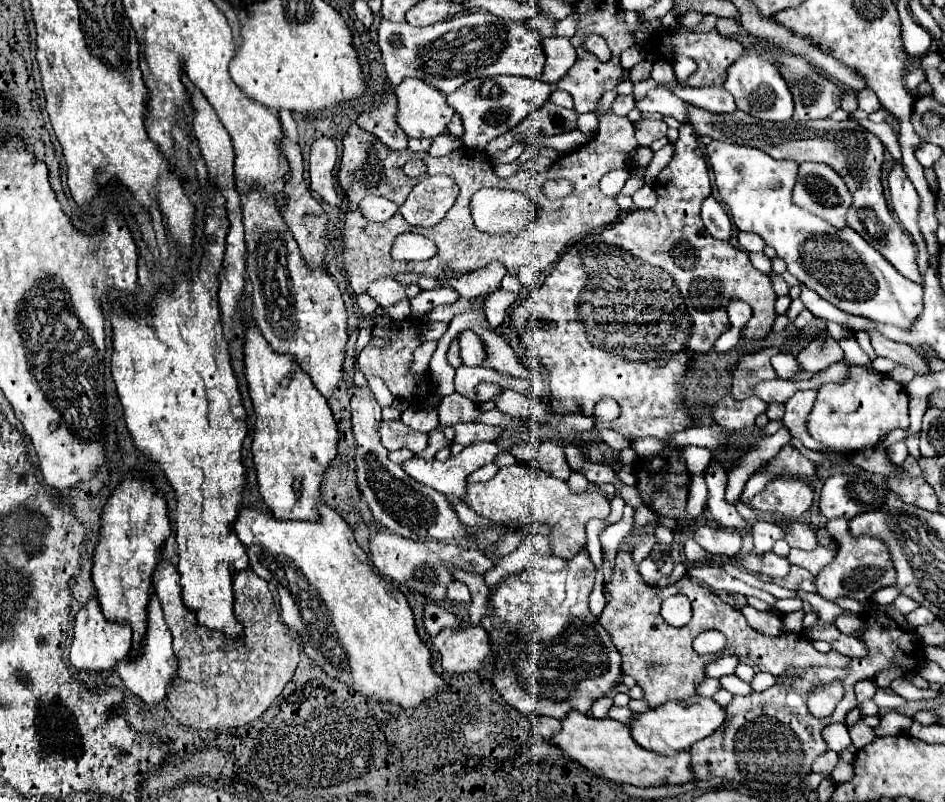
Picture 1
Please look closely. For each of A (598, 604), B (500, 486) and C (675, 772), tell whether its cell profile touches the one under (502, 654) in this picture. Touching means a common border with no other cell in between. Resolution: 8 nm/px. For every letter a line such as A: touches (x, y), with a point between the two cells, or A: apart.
A: touches (589, 596)
B: touches (576, 554)
C: touches (576, 711)

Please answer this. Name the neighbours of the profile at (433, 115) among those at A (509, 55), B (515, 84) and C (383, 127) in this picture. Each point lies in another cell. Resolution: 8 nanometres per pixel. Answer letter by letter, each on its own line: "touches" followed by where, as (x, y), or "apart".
A: touches (422, 81)
B: touches (449, 105)
C: touches (396, 111)

